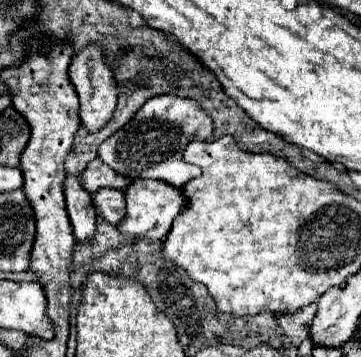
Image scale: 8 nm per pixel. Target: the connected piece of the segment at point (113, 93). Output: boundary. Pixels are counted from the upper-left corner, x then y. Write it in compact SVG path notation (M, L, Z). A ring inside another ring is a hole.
M92 43L86 45L84 49L80 49L68 69L70 81L76 87L76 93L80 97L80 119L82 119L82 127L88 129L88 133L104 127L104 123L108 123L108 119L114 113L116 101L118 101L118 87L116 87L116 79L114 73L110 69L110 65L106 63L106 57L102 53L102 45L100 43Z

